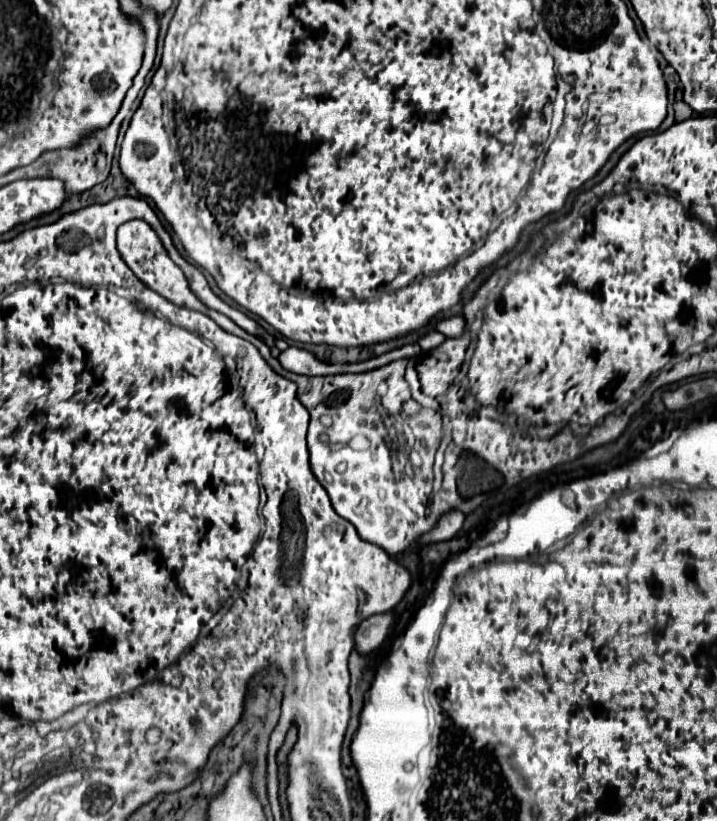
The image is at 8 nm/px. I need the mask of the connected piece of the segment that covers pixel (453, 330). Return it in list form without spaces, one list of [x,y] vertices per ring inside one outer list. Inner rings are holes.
[[[461,315],[449,317],[449,319],[441,319],[436,326],[436,330],[443,333],[445,337],[459,337],[465,329],[465,319]]]

